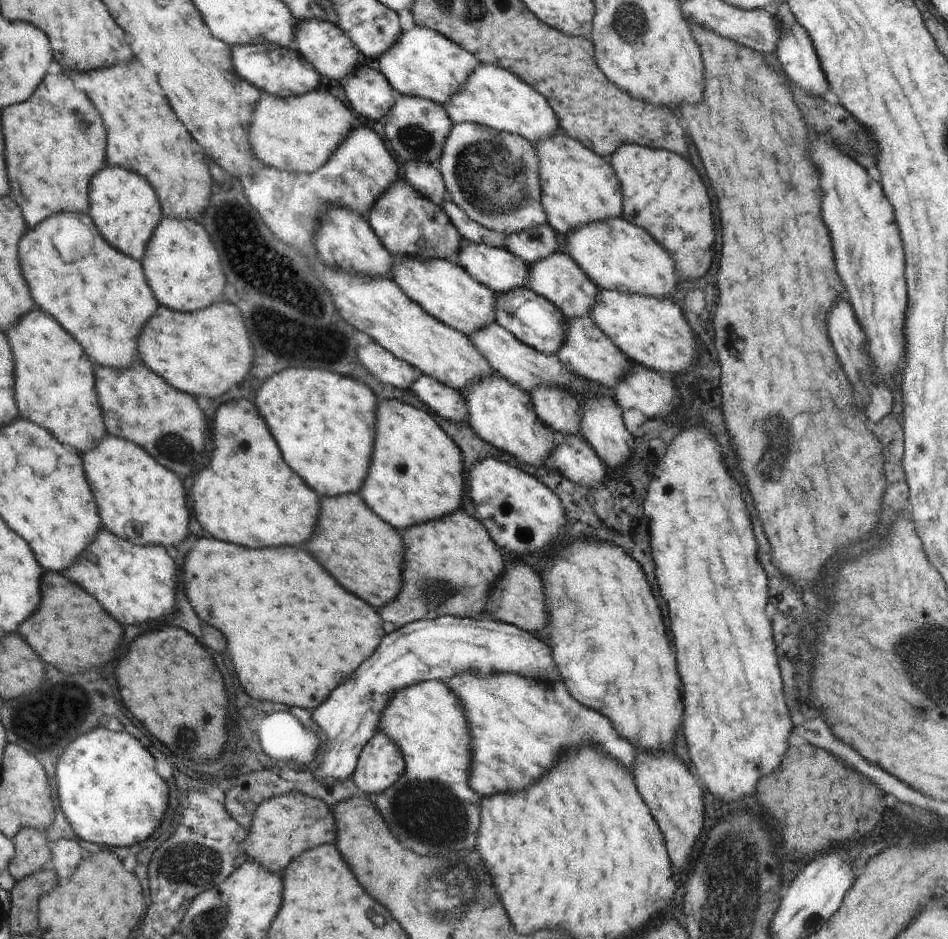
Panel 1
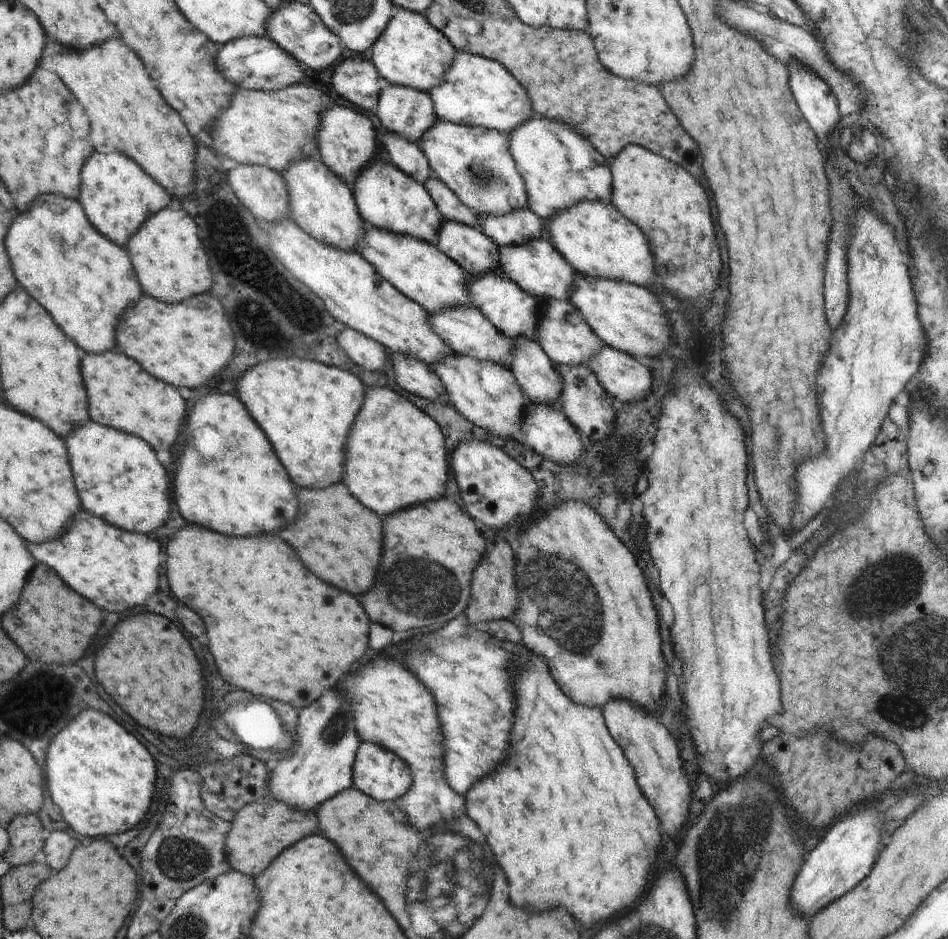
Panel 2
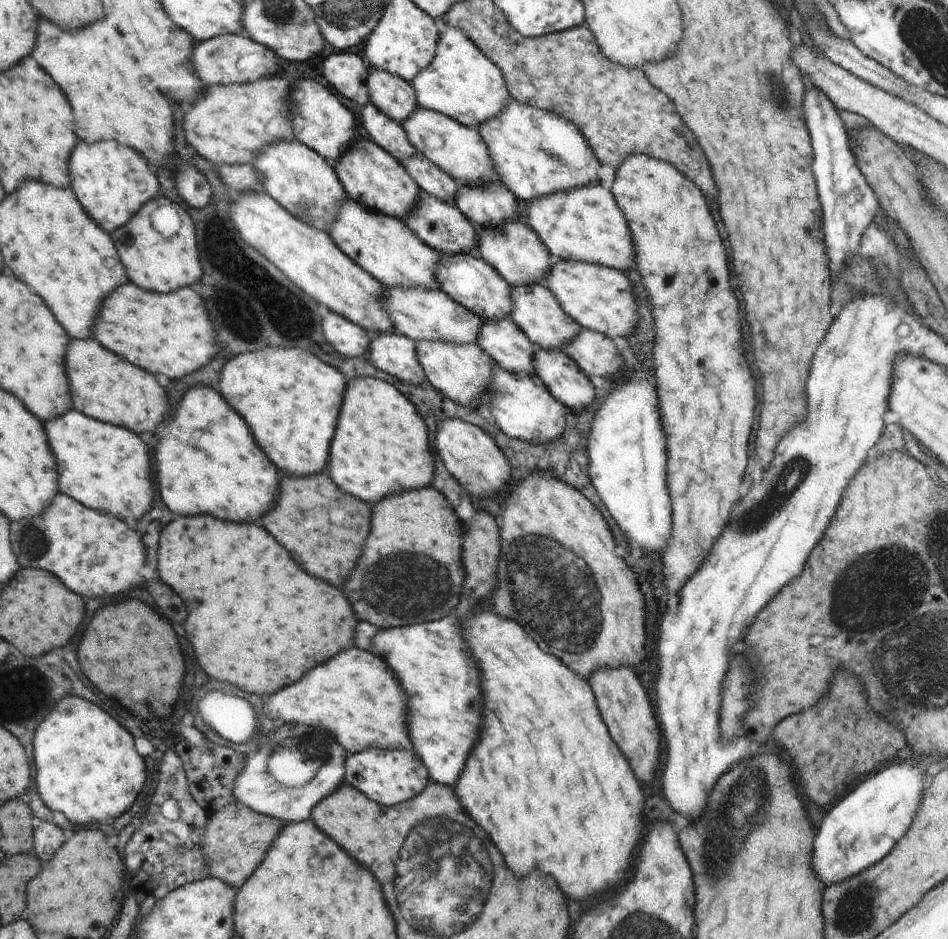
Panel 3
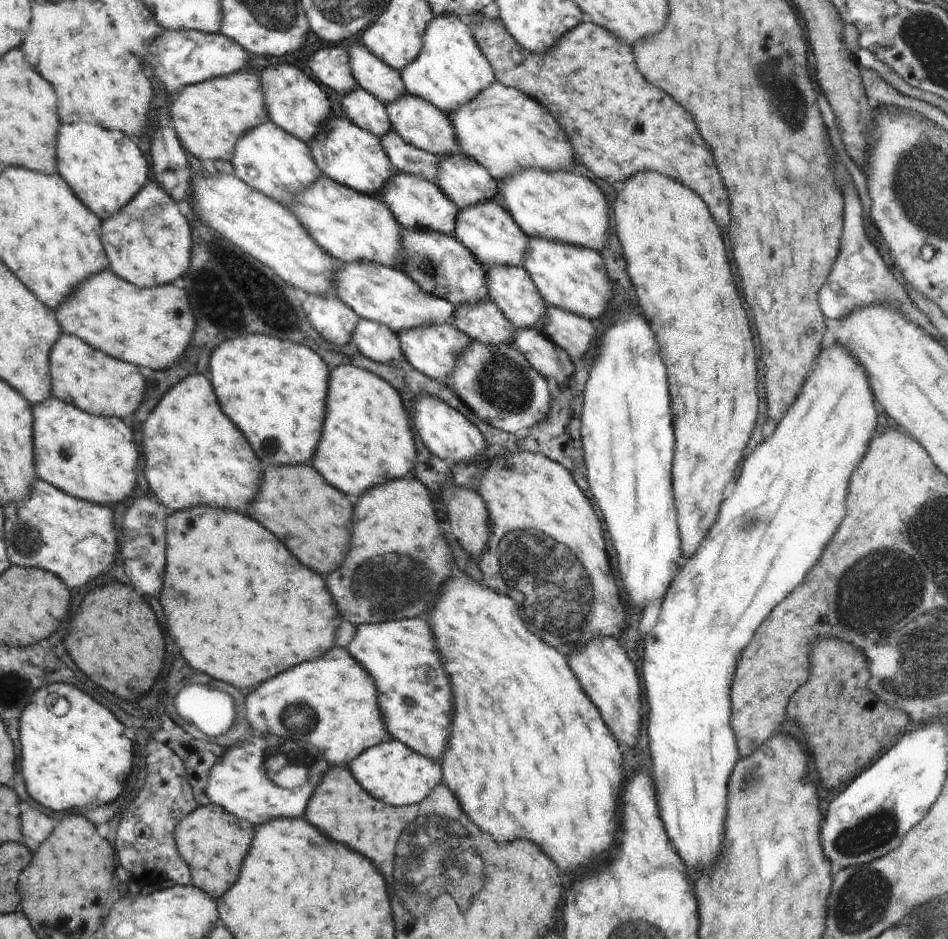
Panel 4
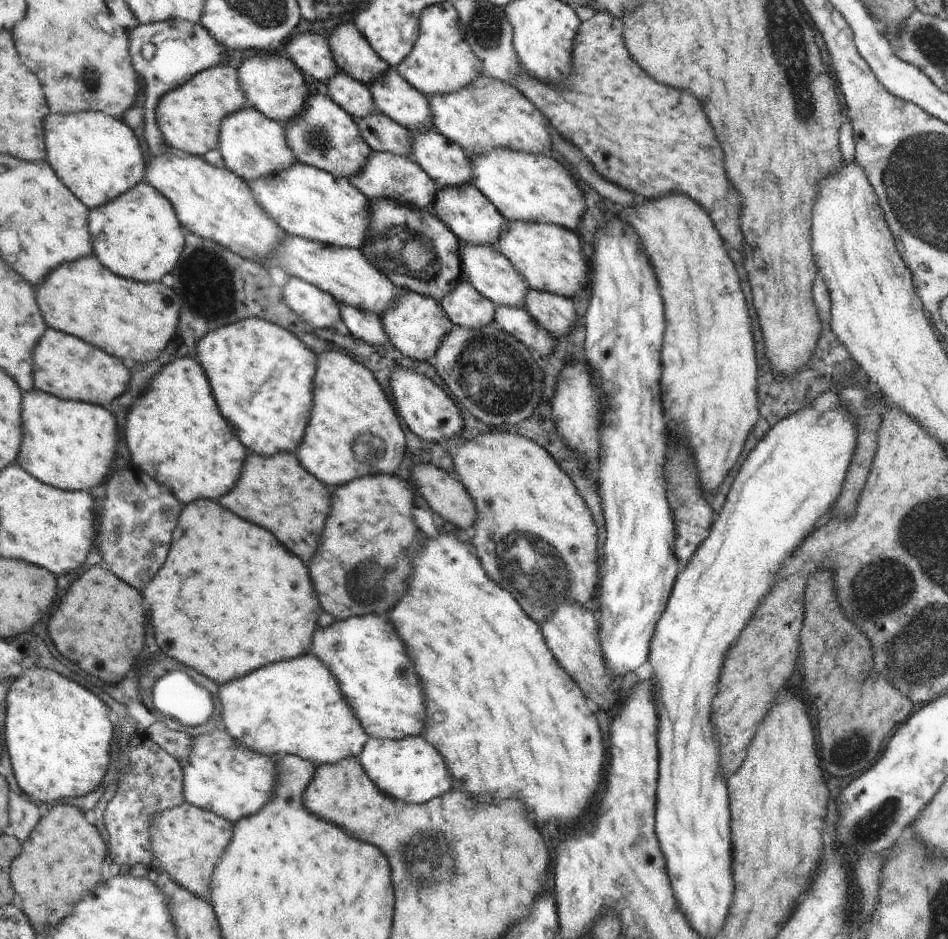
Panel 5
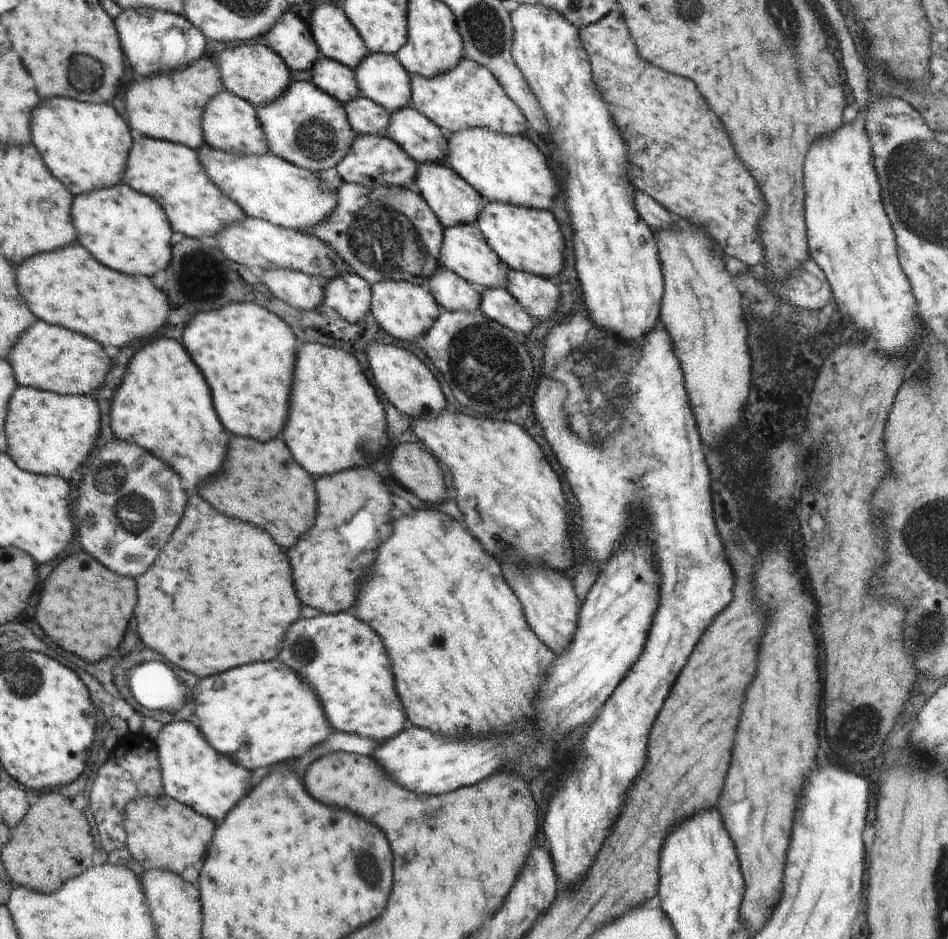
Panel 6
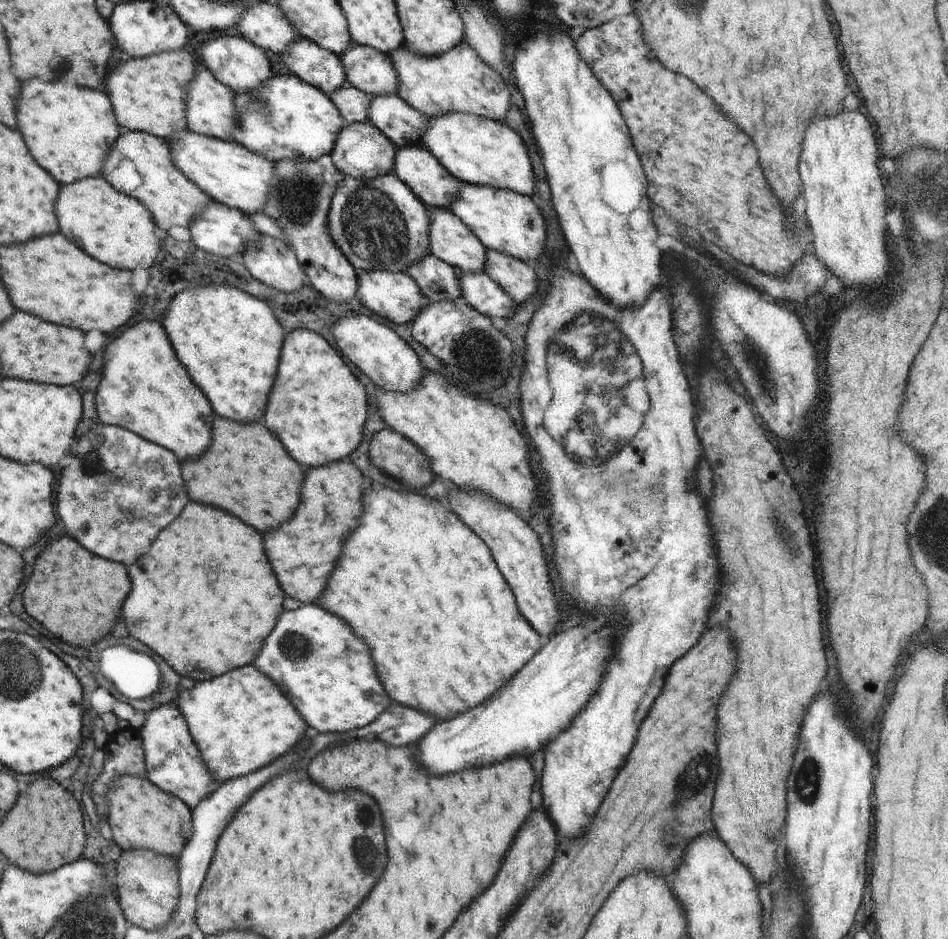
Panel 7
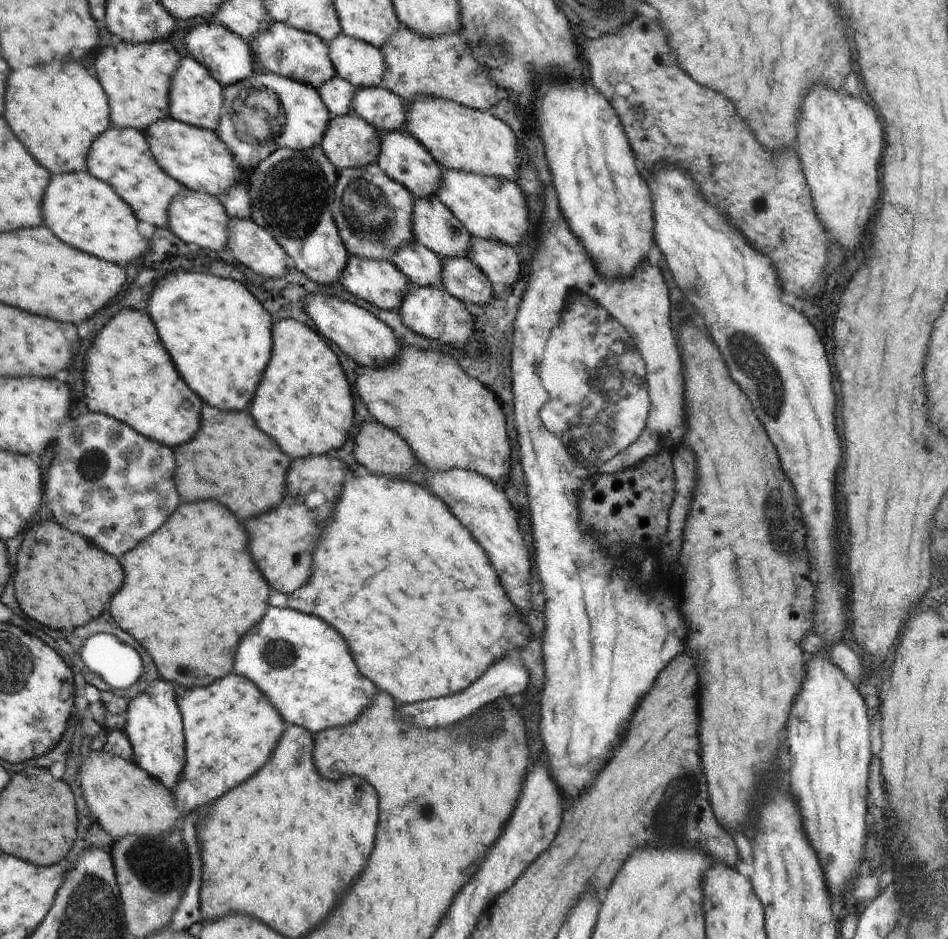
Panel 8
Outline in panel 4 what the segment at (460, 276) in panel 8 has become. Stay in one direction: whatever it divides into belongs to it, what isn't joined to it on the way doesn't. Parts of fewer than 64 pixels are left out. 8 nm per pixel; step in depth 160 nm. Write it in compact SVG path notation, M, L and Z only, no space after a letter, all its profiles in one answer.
M517 329L511 342L545 379L564 384L572 376L573 361L544 333Z

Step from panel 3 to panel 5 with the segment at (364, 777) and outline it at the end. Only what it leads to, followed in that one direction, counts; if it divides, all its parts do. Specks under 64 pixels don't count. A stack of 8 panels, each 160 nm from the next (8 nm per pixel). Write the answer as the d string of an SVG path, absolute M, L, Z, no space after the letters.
M370 737L357 756L368 778L387 795L397 801L421 805L449 791L453 780L443 756L424 737L403 739L375 739Z

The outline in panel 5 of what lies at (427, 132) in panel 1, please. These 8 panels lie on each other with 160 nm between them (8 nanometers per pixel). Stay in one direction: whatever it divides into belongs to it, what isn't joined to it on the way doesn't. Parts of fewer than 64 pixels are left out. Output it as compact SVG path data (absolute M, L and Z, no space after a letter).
M340 24L323 31L340 72L368 85L390 68L354 25Z

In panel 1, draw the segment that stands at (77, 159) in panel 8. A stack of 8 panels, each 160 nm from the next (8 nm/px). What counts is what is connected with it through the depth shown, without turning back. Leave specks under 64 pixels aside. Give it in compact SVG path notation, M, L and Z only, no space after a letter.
M106 166L102 172L98 172L90 184L88 184L90 202L92 202L92 220L96 220L96 226L100 228L103 237L118 249L126 253L133 260L143 260L146 255L147 245L150 243L158 224L163 218L163 210L160 210L160 202L152 186L142 178L140 174L134 176L134 172L124 170L120 166Z

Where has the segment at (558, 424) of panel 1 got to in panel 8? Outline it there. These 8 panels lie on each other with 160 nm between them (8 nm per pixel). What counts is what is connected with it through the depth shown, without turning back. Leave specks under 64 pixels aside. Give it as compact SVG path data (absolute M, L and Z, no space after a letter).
M416 240L402 245L387 260L394 263L400 272L406 275L410 284L444 290L441 275L443 259Z

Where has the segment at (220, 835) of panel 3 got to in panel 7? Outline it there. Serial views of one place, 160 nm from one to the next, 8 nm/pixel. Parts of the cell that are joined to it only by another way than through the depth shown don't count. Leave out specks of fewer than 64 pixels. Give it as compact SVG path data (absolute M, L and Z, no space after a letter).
M124 775L117 779L108 791L109 811L106 822L109 823L115 843L123 851L146 849L176 859L182 855L187 840L193 831L191 808L188 808L177 796L164 792L144 777Z

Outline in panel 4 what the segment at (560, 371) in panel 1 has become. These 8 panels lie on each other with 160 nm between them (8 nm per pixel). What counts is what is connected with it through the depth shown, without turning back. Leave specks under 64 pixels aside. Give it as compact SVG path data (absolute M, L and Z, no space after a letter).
M353 262L342 264L337 269L333 283L337 296L348 308L351 308L359 318L376 321L378 324L390 327L395 333L425 325L453 325L454 307L446 299L431 295L421 288L402 271L388 268L373 262Z

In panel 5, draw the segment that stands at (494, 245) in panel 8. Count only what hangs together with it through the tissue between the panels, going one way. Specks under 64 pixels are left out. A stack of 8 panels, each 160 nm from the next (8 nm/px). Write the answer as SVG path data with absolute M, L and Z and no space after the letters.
M530 289L523 308L542 328L551 332L556 341L578 326L578 317L569 298Z

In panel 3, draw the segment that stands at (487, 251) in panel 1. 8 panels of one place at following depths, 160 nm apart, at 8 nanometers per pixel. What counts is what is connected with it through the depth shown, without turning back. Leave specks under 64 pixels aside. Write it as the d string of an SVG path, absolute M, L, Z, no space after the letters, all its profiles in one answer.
M422 189L419 190L419 195L421 197L411 210L411 214L406 219L402 219L416 233L416 236L440 254L477 254L476 248L479 240L477 226L469 221L455 204L443 203Z

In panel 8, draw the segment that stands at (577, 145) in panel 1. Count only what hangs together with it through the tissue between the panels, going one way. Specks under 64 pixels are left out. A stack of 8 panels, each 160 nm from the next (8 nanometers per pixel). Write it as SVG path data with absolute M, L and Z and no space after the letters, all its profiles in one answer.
M401 25L379 49L385 60L382 86L397 94L406 106L428 95L486 113L500 101L500 88L490 82L486 68L477 63L459 33L427 37Z

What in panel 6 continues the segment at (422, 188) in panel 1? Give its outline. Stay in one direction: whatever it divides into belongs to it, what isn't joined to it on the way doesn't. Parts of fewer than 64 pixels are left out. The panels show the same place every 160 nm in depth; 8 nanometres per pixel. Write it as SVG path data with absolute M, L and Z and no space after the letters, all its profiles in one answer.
M320 55L310 70L312 83L342 105L361 96L354 71L350 67Z

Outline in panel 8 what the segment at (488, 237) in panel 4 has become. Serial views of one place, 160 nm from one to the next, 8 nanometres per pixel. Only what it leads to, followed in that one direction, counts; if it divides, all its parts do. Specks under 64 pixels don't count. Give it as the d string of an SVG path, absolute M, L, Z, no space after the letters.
M408 130L382 133L381 149L376 163L392 180L407 188L414 198L426 198L436 194L441 188L443 168L434 160L428 149L424 148L424 145L420 144Z

